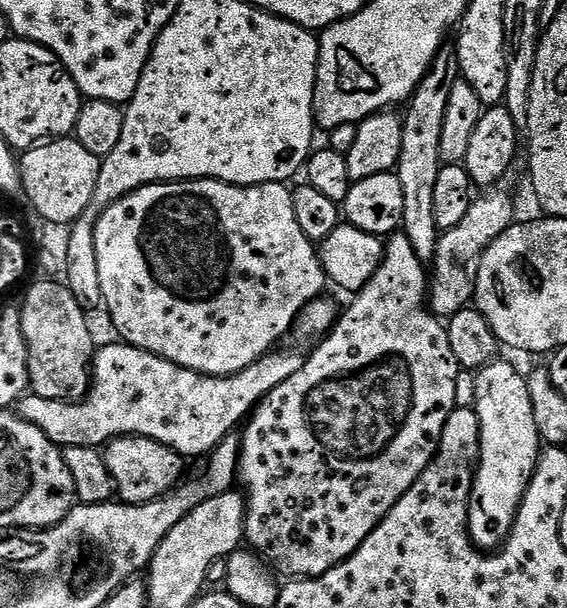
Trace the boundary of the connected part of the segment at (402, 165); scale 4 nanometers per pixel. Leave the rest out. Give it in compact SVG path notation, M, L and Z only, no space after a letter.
M449 44L442 46L427 76L423 76L419 88L409 99L409 111L403 114L401 123L403 148L395 167L399 184L403 184L403 220L400 229L407 240L411 240L411 248L415 248L419 260L426 264L432 263L437 255L439 231L435 224L435 179L443 165L439 139L443 136L443 116L447 116L447 100L451 97L451 88L459 80L460 73L456 49Z

